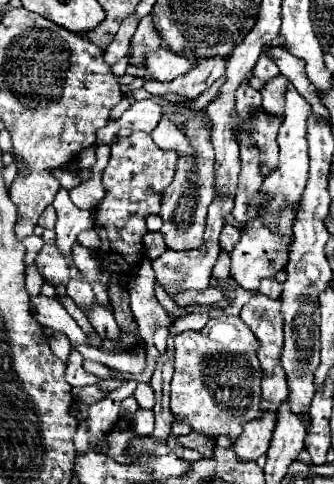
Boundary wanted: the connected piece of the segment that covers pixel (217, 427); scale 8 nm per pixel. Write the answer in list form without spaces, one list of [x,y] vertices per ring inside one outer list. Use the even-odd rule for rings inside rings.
[[[218,317],[202,331],[174,337],[174,377],[170,383],[170,409],[194,431],[204,435],[230,435],[238,439],[244,425],[260,415],[260,379],[256,349],[258,339],[240,317]]]

